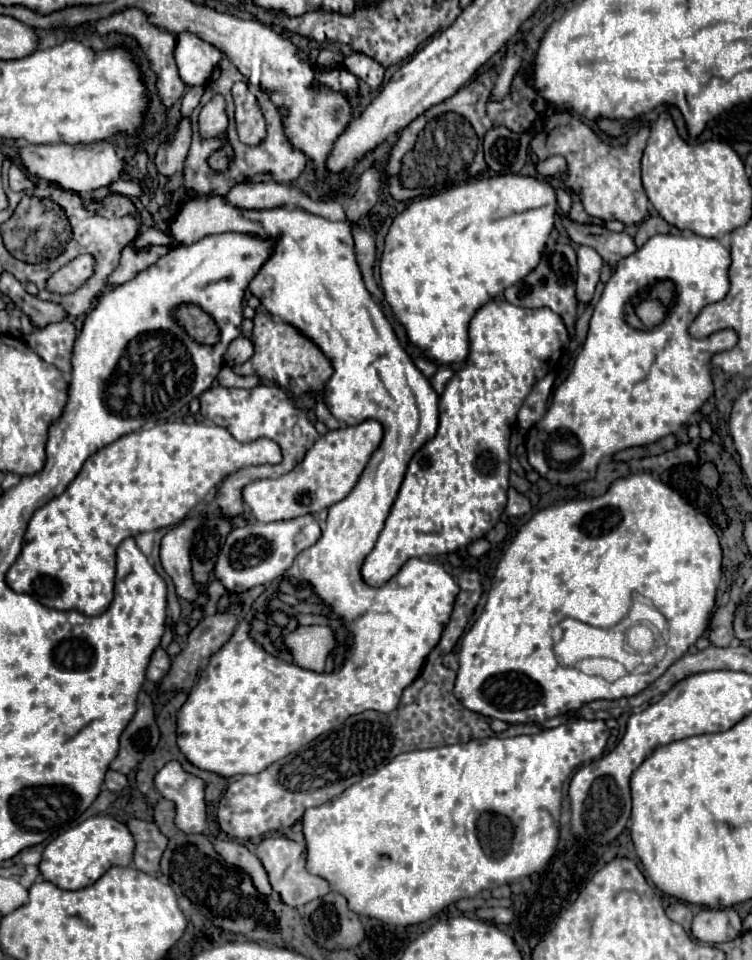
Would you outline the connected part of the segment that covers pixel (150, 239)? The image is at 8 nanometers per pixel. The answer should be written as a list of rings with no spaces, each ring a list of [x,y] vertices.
[[[150,227],[148,231],[136,235],[136,239],[134,239],[134,247],[138,251],[150,249],[150,247],[156,247],[156,245],[172,245],[172,235],[160,231],[156,227]]]

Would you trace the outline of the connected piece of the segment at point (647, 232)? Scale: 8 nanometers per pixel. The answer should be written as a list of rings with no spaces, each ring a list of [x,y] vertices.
[[[648,217],[644,219],[640,225],[638,225],[638,231],[634,235],[634,243],[638,247],[642,247],[652,235],[658,235],[658,233],[668,233],[670,231],[670,225],[662,219],[662,217]]]

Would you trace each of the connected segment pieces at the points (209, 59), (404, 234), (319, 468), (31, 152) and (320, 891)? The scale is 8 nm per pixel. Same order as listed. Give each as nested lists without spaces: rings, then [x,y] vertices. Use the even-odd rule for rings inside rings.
[[[182,31],[176,41],[176,63],[180,77],[186,85],[204,85],[216,67],[216,63],[222,59],[222,53],[196,37],[190,31]]]
[[[496,175],[496,177],[474,179],[470,183],[452,187],[444,193],[408,203],[406,209],[392,221],[388,235],[386,235],[386,241],[384,241],[384,253],[380,259],[380,285],[384,291],[384,299],[392,307],[394,317],[406,329],[408,339],[436,363],[444,363],[444,365],[462,363],[468,357],[468,319],[472,319],[472,311],[476,311],[476,307],[480,307],[480,303],[488,303],[488,299],[494,299],[500,291],[504,291],[512,283],[524,279],[524,275],[528,275],[528,271],[532,271],[536,267],[536,263],[540,261],[540,255],[544,251],[544,243],[546,243],[550,231],[554,229],[556,209],[558,209],[558,203],[556,203],[556,195],[554,195],[552,185],[546,181],[540,183],[538,179],[522,177],[522,175]]]
[[[362,421],[356,427],[342,427],[322,435],[304,455],[304,459],[286,475],[276,479],[258,479],[242,489],[244,503],[260,523],[294,519],[300,515],[316,515],[338,503],[352,491],[356,479],[364,471],[370,455],[382,441],[382,427],[378,421]]]
[[[98,141],[98,143],[78,143],[78,145],[66,145],[66,143],[56,143],[56,145],[26,145],[18,149],[22,165],[36,177],[46,179],[54,185],[58,185],[64,191],[74,191],[74,193],[90,193],[100,187],[106,187],[122,177],[122,167],[124,161],[116,157],[112,145],[108,141]]]
[[[268,837],[258,845],[256,855],[258,855],[258,859],[262,861],[262,865],[268,873],[272,889],[290,907],[296,907],[296,909],[304,907],[306,903],[310,903],[314,899],[320,899],[320,897],[330,893],[328,881],[324,881],[322,877],[316,877],[316,875],[310,875],[306,871],[306,867],[304,867],[306,865],[306,847],[304,845],[300,845],[296,841],[290,841],[286,837]]]

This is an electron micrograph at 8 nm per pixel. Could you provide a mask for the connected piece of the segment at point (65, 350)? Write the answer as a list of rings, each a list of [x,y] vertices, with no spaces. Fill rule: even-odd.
[[[64,319],[58,323],[50,323],[42,329],[36,329],[30,335],[24,335],[24,341],[44,361],[56,365],[64,375],[68,375],[72,343],[76,341],[76,335],[76,327],[68,319]]]

